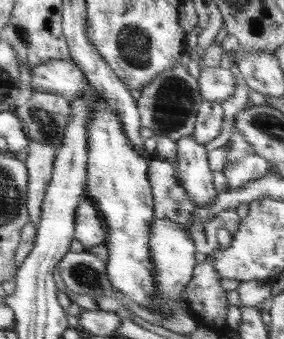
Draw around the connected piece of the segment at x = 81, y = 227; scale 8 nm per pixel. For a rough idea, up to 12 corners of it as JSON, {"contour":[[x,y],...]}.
{"contour":[[82,198],[74,238],[87,251],[106,241],[99,209]]}

